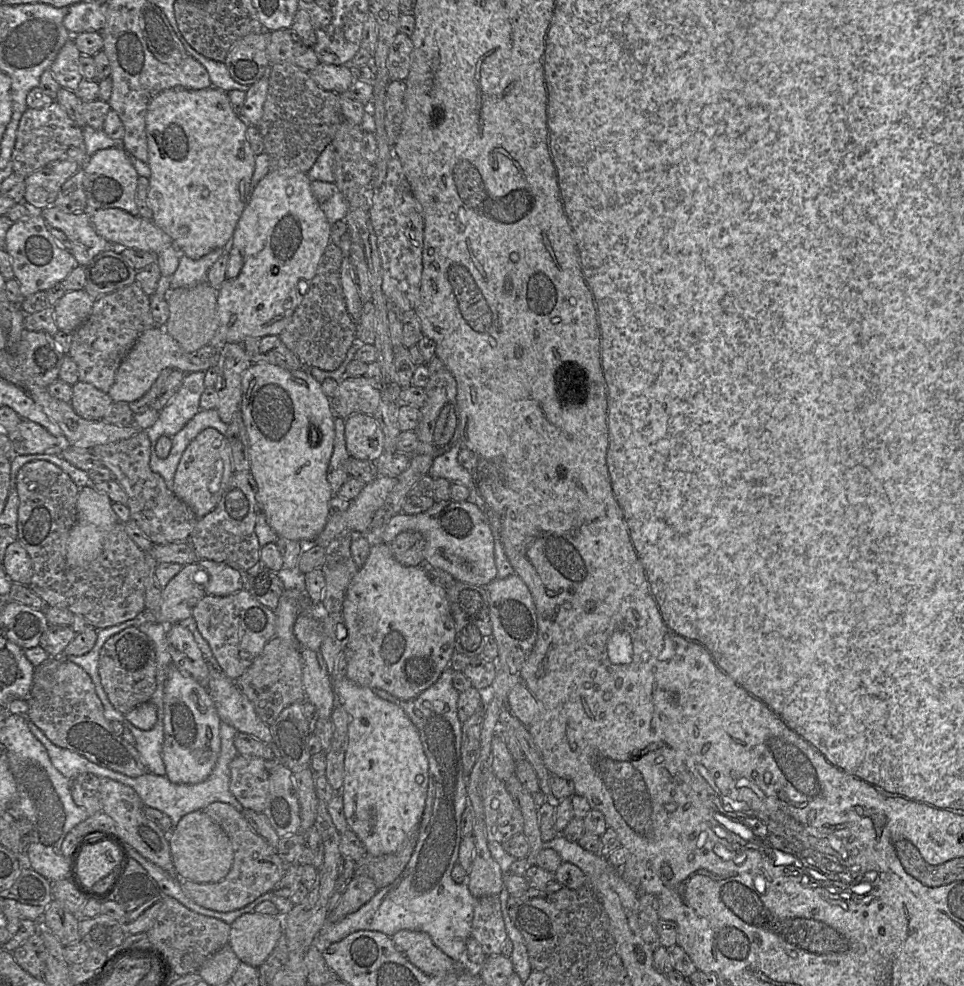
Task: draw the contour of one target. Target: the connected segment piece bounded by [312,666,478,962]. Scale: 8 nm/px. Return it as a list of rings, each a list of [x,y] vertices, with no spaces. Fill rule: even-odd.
[[[448,666],[436,683],[412,700],[401,700],[385,690],[373,689],[380,698],[400,706],[419,730],[429,765],[425,809],[419,825],[417,844],[403,872],[394,882],[378,890],[359,910],[349,914],[337,923],[327,924],[312,943],[320,952],[329,945],[357,931],[378,931],[392,937],[400,930],[411,930],[427,933],[433,943],[455,962],[466,962],[466,942],[471,936],[474,909],[478,899],[470,893],[467,884],[457,884],[451,877],[453,867],[458,863],[459,847],[462,839],[461,817],[468,803],[467,784],[469,776],[465,775],[461,761],[462,723],[457,711],[460,692],[454,688],[452,683],[454,672]]]

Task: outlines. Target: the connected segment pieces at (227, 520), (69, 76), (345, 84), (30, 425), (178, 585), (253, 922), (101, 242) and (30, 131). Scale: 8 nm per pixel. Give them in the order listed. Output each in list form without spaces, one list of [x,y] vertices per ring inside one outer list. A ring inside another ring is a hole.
[[[235,471],[217,506],[199,518],[190,535],[190,543],[199,559],[233,563],[250,570],[260,561],[259,540],[255,532],[261,513],[257,501],[257,483],[250,471]]]
[[[70,38],[60,49],[50,66],[55,80],[61,87],[75,91],[83,80],[80,70],[80,55],[74,39]]]
[[[320,62],[308,73],[320,88],[336,94],[348,91],[355,80],[349,65],[333,65]]]
[[[22,419],[8,436],[17,455],[60,454],[60,440],[40,424],[28,419]]]
[[[199,563],[184,565],[181,571],[175,575],[162,590],[161,604],[158,610],[153,610],[155,616],[154,623],[162,623],[171,625],[179,623],[189,617],[193,617],[193,609],[197,603],[205,596],[206,586],[197,583],[194,580],[194,575],[197,571],[203,569]]]
[[[245,913],[230,924],[228,944],[241,962],[261,966],[283,935],[280,916]]]
[[[48,206],[40,212],[48,227],[61,230],[71,242],[69,251],[79,266],[86,267],[95,256],[116,248],[112,243],[99,236],[90,218],[90,211],[65,212]]]
[[[54,100],[40,109],[29,107],[26,109],[19,122],[11,155],[10,164],[13,172],[27,177],[52,161],[66,160],[86,163],[87,158],[82,128],[69,117],[57,101]]]

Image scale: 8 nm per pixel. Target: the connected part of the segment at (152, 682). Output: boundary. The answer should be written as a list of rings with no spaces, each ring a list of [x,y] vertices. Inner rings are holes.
[[[136,626],[113,635],[100,650],[99,675],[110,703],[121,714],[126,715],[137,706],[149,702],[157,686],[154,643]]]

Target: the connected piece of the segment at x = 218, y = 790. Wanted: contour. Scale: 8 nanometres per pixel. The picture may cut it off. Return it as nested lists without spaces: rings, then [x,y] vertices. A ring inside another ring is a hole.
[[[221,722],[220,725],[220,739],[221,739],[221,751],[216,762],[216,765],[209,775],[209,777],[198,784],[175,784],[172,783],[166,776],[158,776],[153,773],[146,773],[139,777],[129,777],[124,774],[117,773],[117,778],[122,784],[130,786],[141,798],[145,806],[155,808],[162,811],[172,821],[172,828],[174,829],[180,819],[188,813],[203,810],[209,804],[214,802],[223,802],[230,804],[239,812],[244,810],[244,807],[236,799],[236,797],[230,791],[230,763],[238,755],[237,749],[234,745],[234,739],[237,734],[237,730],[227,723]]]

